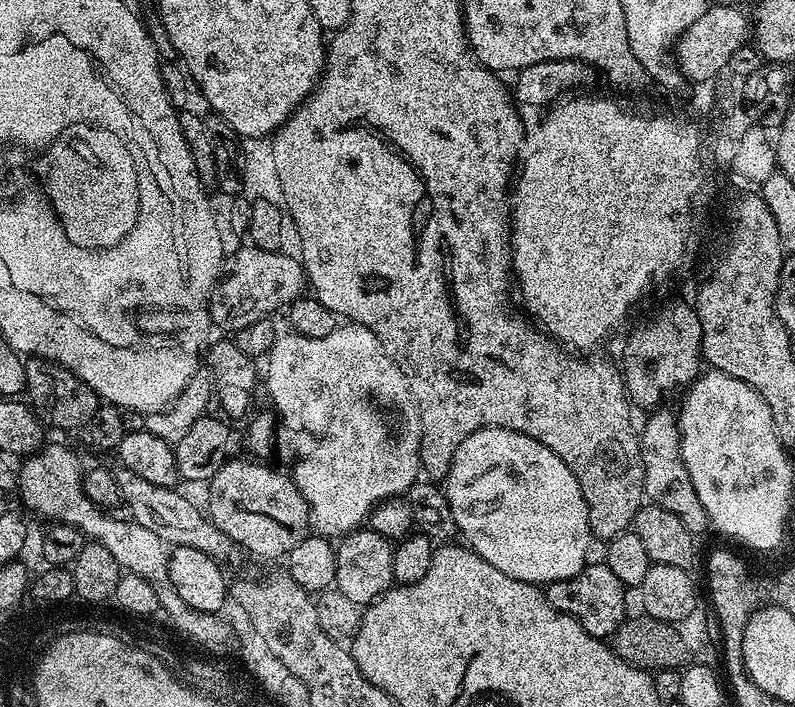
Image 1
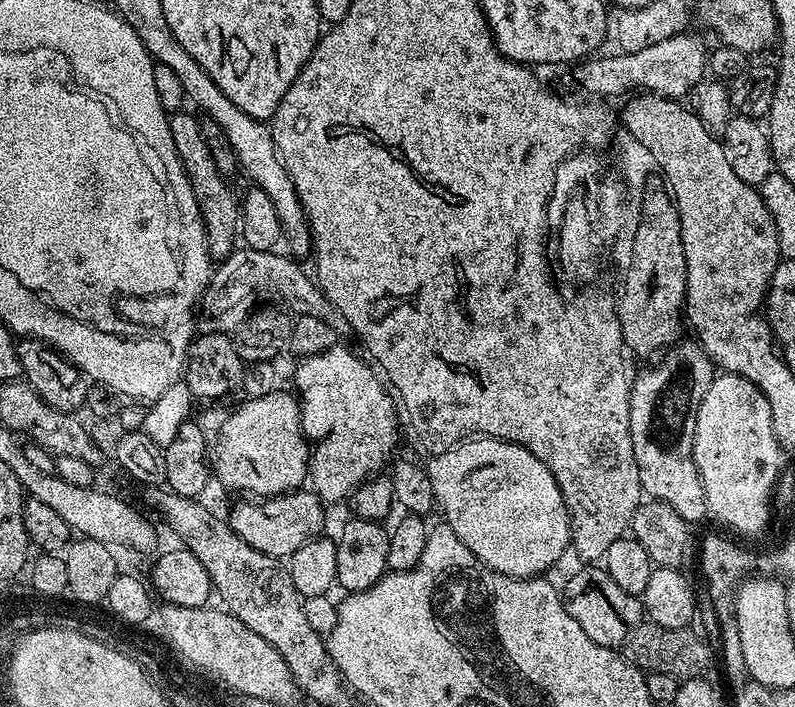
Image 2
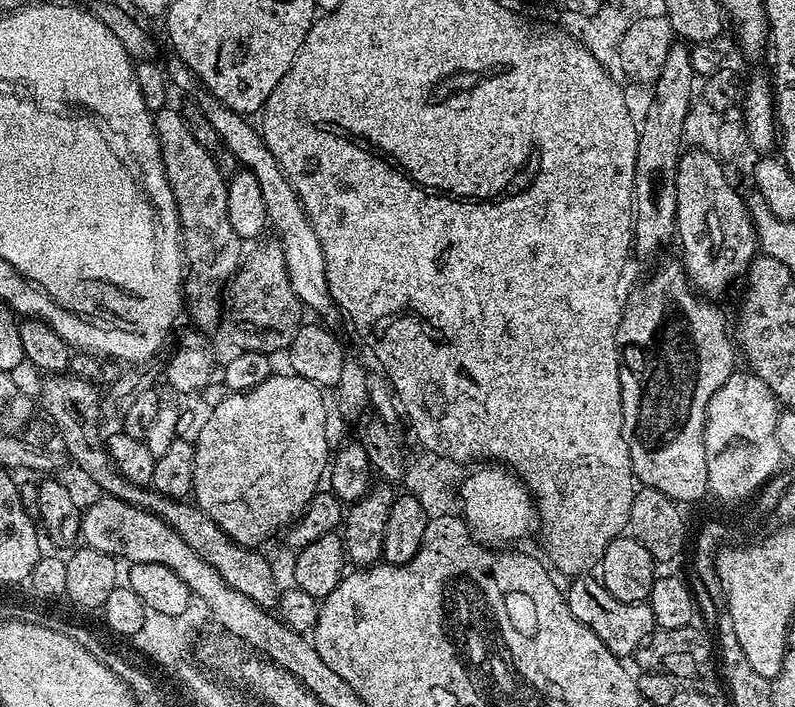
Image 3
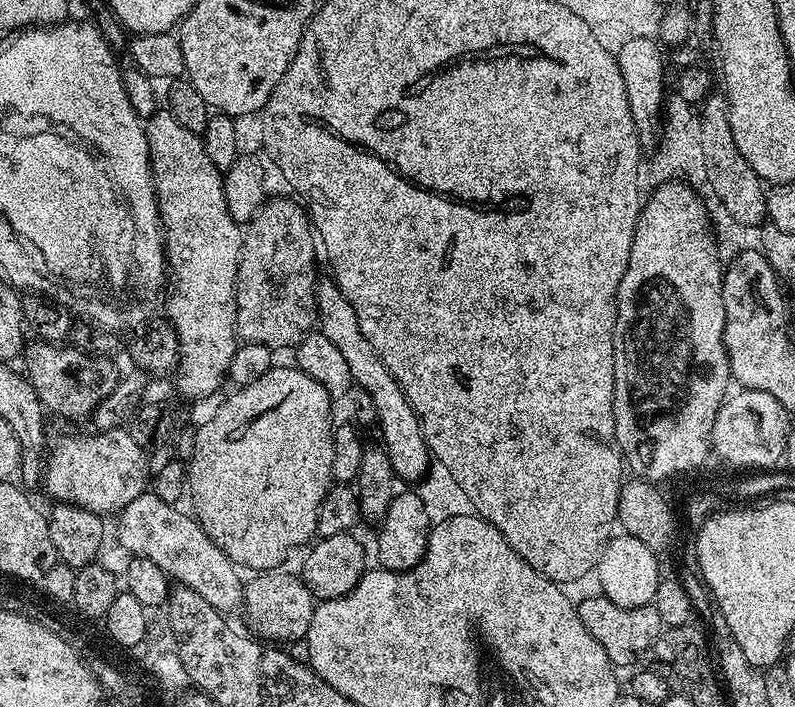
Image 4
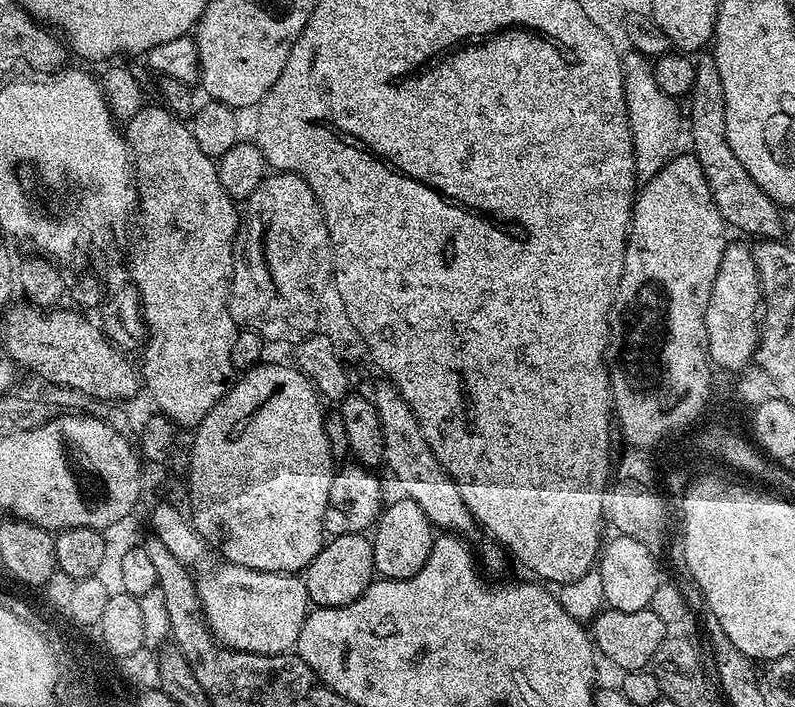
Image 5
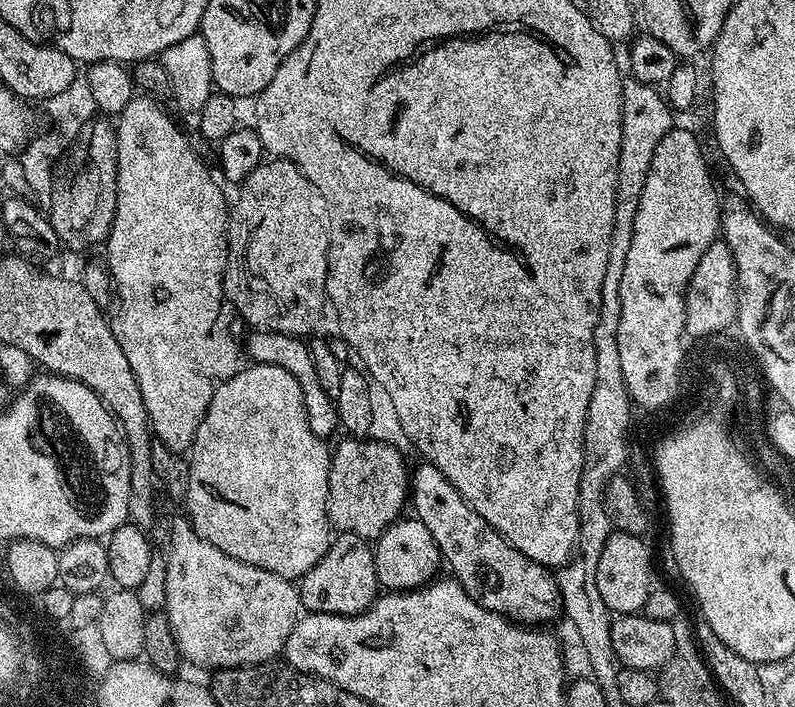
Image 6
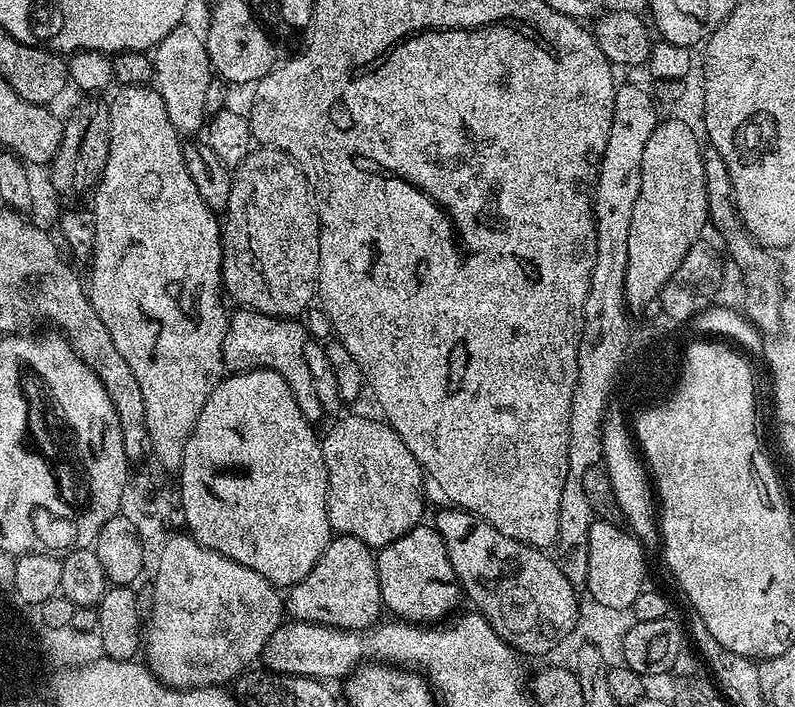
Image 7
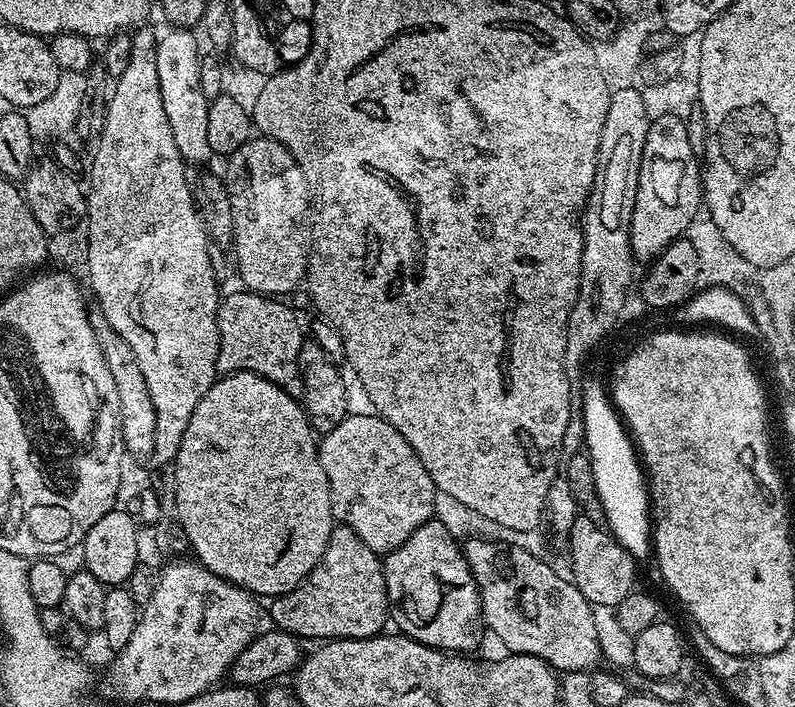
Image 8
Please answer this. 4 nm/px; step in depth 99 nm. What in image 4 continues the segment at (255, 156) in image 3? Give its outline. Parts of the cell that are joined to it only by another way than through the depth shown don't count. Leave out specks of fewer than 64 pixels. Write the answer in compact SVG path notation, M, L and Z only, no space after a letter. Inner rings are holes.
M317 279L316 281L316 319L318 330L334 347L341 352L346 366L350 366L352 383L362 386L373 399L374 410L376 411L375 427L380 427L382 447L385 454L390 458L395 475L402 481L421 481L428 473L429 465L433 463L434 457L428 450L428 443L422 434L420 419L415 410L410 406L402 386L386 370L386 362L378 358L374 346L366 342L366 334L362 334L362 326L358 326L358 314L354 314L354 306L342 294L342 290L336 285L335 279Z

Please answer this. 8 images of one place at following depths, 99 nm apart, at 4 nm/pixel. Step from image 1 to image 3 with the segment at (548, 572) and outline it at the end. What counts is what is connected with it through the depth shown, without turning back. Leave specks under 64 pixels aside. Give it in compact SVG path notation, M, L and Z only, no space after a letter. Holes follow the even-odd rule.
M476 466L460 484L460 504L464 507L462 519L468 524L472 535L485 546L512 546L515 540L524 540L533 535L538 524L538 509L519 476L503 466Z

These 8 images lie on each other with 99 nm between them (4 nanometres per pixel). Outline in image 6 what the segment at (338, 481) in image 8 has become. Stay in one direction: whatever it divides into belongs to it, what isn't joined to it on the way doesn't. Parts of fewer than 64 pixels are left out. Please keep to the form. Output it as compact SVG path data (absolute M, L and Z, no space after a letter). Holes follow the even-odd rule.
M344 438L337 448L331 449L330 455L332 465L330 466L330 478L328 479L328 523L337 533L349 532L355 536L362 537L363 540L372 542L375 541L383 532L385 532L395 520L401 519L400 512L410 500L410 468L404 465L404 456L392 444L383 444L380 440L372 440L373 438Z

